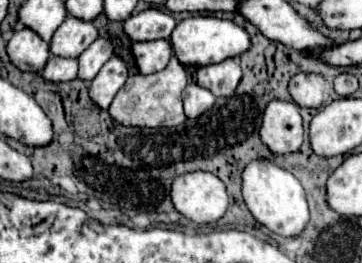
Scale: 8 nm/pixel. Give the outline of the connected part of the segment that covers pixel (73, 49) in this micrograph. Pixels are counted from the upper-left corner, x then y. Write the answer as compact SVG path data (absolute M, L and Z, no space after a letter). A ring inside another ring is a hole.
M66 17L50 41L50 53L56 57L76 59L96 37L98 31L92 23L80 21L76 17Z

